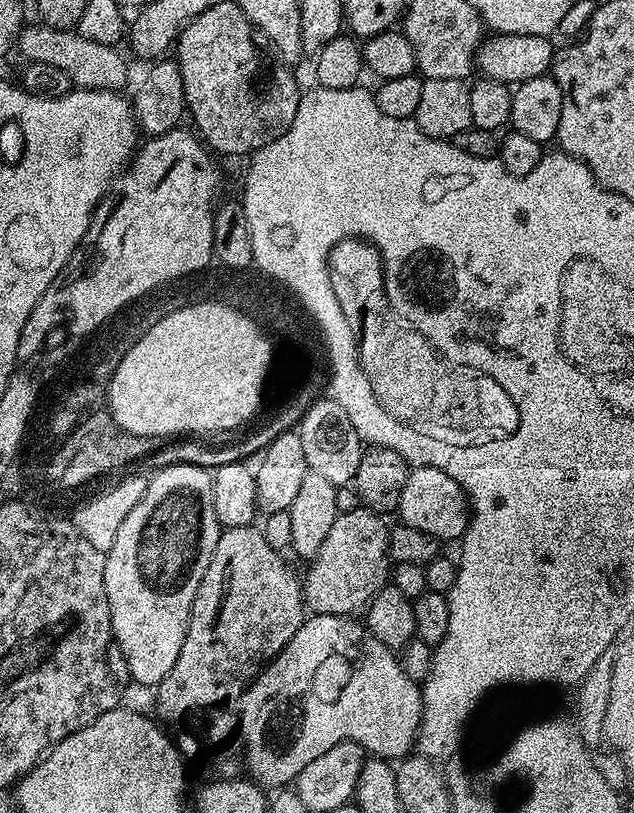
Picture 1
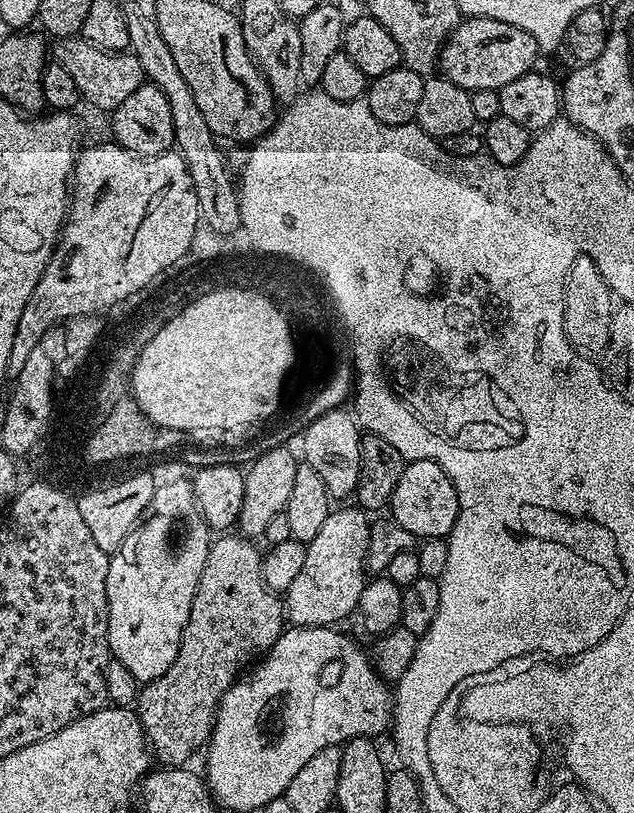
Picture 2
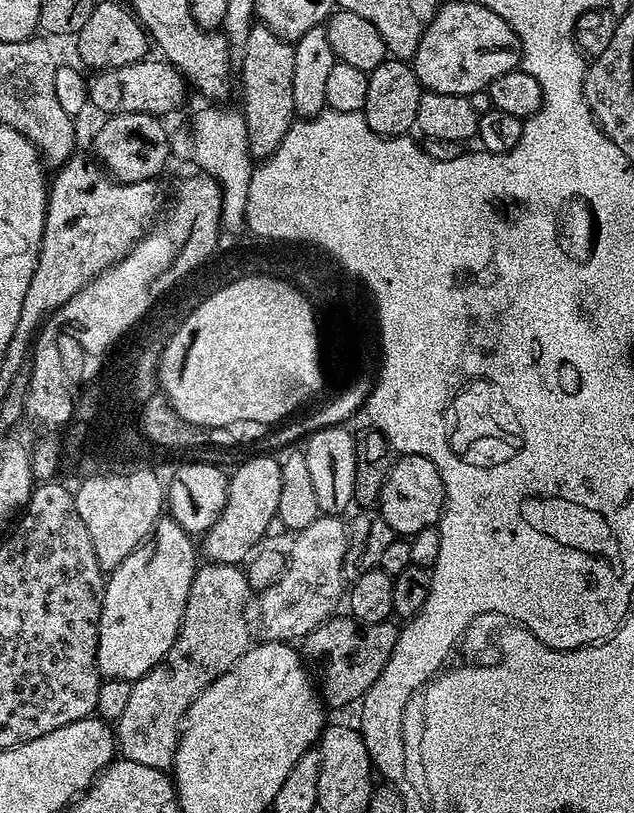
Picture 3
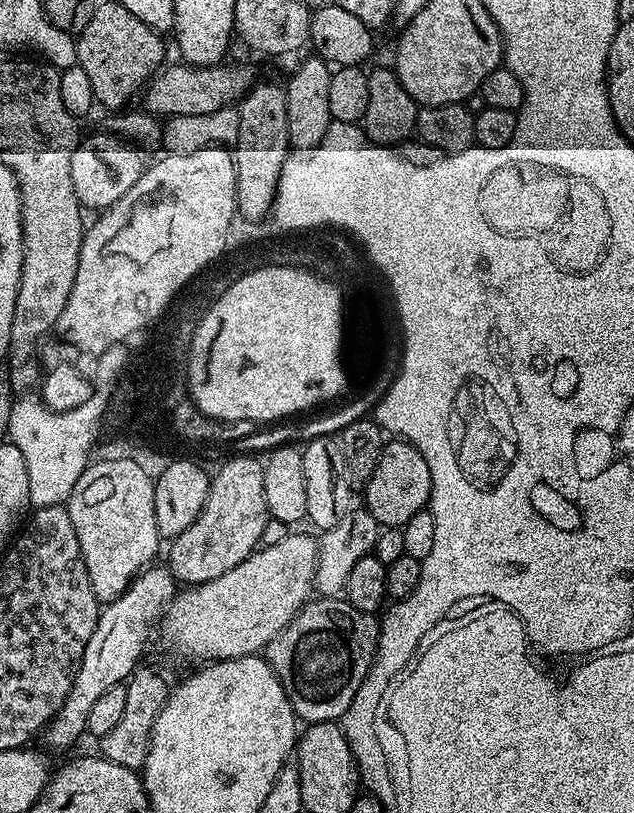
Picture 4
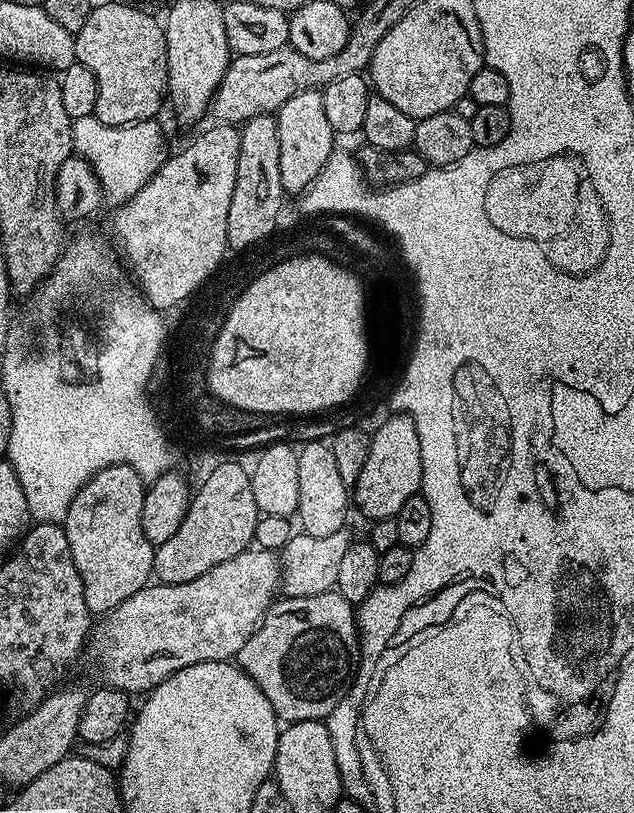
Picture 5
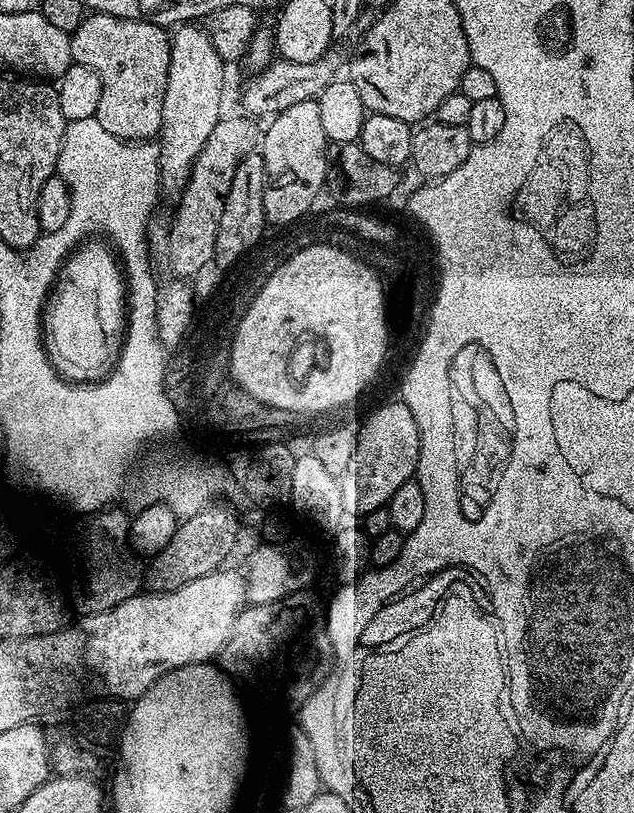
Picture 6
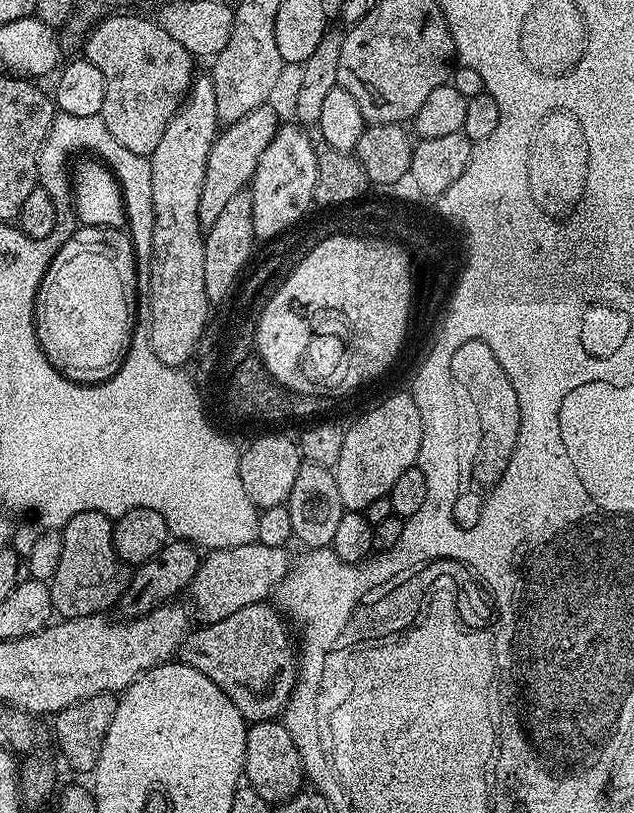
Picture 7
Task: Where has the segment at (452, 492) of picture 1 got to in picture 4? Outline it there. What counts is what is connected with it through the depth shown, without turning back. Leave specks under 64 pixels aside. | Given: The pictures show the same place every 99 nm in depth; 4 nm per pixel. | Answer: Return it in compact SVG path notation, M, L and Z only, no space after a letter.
M392 438L387 441L378 458L378 466L374 466L374 474L362 489L363 507L368 509L374 519L384 528L403 528L414 514L428 508L428 500L432 496L430 482L430 466L426 466L426 458L418 454L414 445L403 438Z

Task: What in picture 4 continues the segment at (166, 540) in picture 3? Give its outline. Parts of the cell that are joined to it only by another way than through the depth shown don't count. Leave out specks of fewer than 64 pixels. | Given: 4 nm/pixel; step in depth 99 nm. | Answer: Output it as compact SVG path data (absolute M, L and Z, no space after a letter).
M156 567L145 568L119 598L109 600L101 607L94 634L90 634L90 642L86 642L70 694L42 733L42 740L50 747L68 748L80 735L84 736L87 718L94 704L112 687L123 685L143 661L140 659L148 643L154 640L154 629L164 619L164 610L178 591L178 581L167 567Z

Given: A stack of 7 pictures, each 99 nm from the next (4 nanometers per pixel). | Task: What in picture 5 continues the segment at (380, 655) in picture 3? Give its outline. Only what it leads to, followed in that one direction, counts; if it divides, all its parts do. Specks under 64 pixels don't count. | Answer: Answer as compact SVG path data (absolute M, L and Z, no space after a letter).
M335 590L317 596L284 596L268 608L259 628L242 646L240 669L266 694L281 721L324 720L342 702L360 667L360 638L354 605Z

